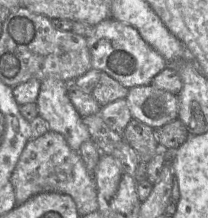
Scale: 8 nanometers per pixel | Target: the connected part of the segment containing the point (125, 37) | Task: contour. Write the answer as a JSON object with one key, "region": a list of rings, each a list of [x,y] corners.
{"region":[[[108,18],[94,26],[93,34],[87,39],[92,67],[105,72],[127,88],[145,86],[169,66],[166,59],[151,47],[131,25]]]}

